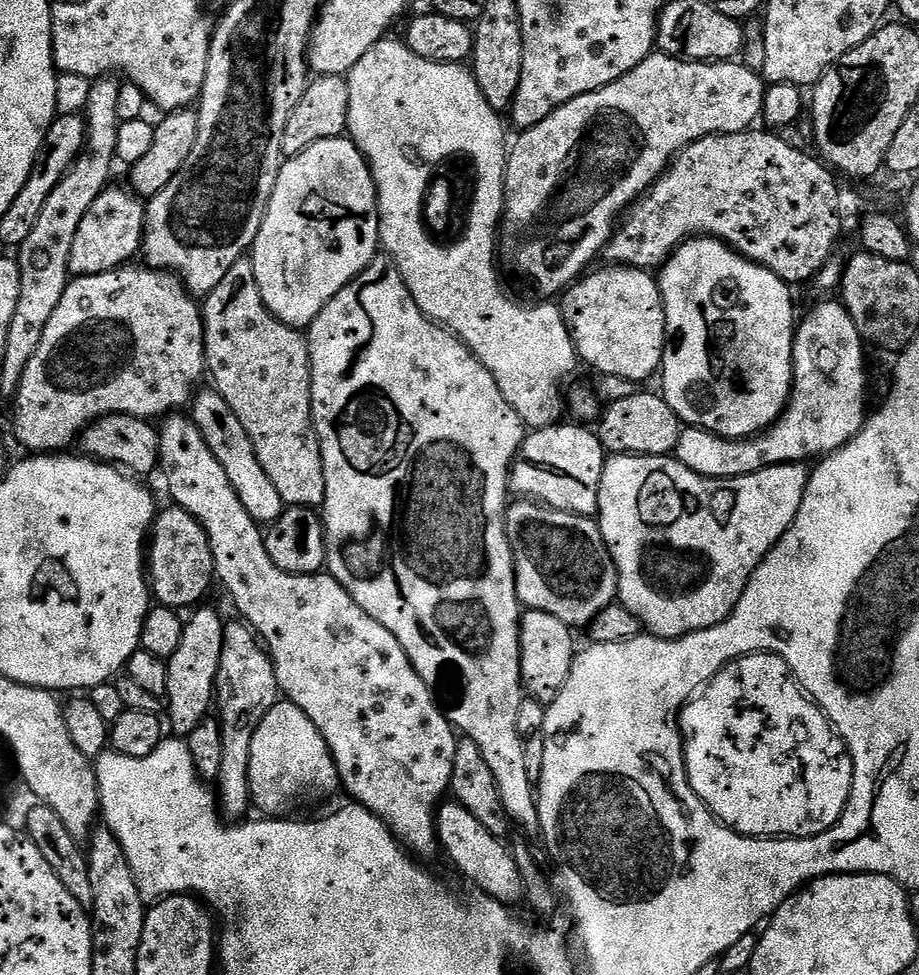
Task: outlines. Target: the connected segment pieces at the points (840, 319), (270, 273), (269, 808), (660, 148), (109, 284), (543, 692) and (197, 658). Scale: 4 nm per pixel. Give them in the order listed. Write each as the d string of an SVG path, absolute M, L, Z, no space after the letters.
M839 299L824 300L821 304L816 304L808 313L803 313L802 319L797 323L796 330L792 338L792 392L789 396L788 405L784 409L783 414L775 421L771 428L760 433L758 436L749 436L747 440L727 440L721 436L715 436L712 432L707 432L705 428L685 427L680 433L676 450L675 459L679 460L682 466L686 466L690 470L694 470L703 476L710 478L734 478L735 476L745 476L746 474L754 474L763 468L770 466L778 466L779 464L799 464L801 462L811 461L811 456L815 458L823 457L830 452L836 452L842 445L848 444L864 427L864 421L868 417L868 409L866 410L866 400L868 398L868 376L866 374L866 358L864 356L864 348L866 342L858 334L858 326L854 326L854 318L850 318L850 314L845 310L843 303Z
M337 138L314 142L302 154L281 163L262 230L258 230L258 238L250 249L250 259L264 305L284 324L304 330L350 281L370 266L381 248L376 183L368 160L352 139Z
M278 702L260 719L258 730L254 730L254 742L250 742L250 774L248 785L252 795L251 803L257 813L268 818L284 818L289 815L291 808L299 804L312 804L315 800L324 800L332 796L341 787L340 775L332 752L326 746L326 738L318 734L318 726L298 710L298 706L287 702Z
M653 54L647 56L638 66L634 66L634 70L622 74L622 78L610 82L610 86L602 86L590 94L582 94L578 98L566 102L558 110L554 110L554 114L550 114L545 120L538 122L538 126L523 129L517 135L520 137L517 138L516 145L514 143L511 145L504 175L504 219L498 233L498 252L503 263L505 260L522 279L529 280L544 295L541 297L559 297L589 271L588 263L595 256L599 257L603 253L609 238L616 231L618 221L664 173L676 153L693 144L695 140L701 140L707 136L747 132L755 125L752 124L755 120L761 119L764 111L766 84L765 81L762 82L758 79L760 78L757 73L745 68L740 62L708 63L702 60L683 59L680 56Z
M125 266L115 268L113 272L90 274L89 276L78 276L69 279L66 294L62 294L62 302L58 302L58 307L54 309L50 322L46 322L46 330L42 333L42 342L38 342L38 350L34 350L34 358L30 358L30 362L20 379L20 385L16 387L14 397L16 409L12 412L12 424L16 427L16 436L20 439L21 446L28 448L24 450L29 453L63 453L65 450L71 449L68 448L71 444L75 445L77 443L80 433L88 425L93 424L101 416L112 416L115 412L124 412L128 416L140 416L143 420L151 421L152 416L158 415L157 417L159 417L161 414L172 414L177 410L187 409L194 395L194 389L201 383L199 380L205 379L204 313L201 305L197 303L192 293L185 288L179 276L147 266L132 267L136 266Z
M533 608L520 613L520 679L525 693L547 706L570 678L572 663L578 651L573 629L562 618Z
M197 607L191 613L193 616L184 620L182 642L178 642L178 650L174 650L174 654L166 660L168 665L166 724L171 735L176 738L188 737L203 720L209 719L214 708L216 675L222 656L222 638L226 620L214 609L204 607Z

